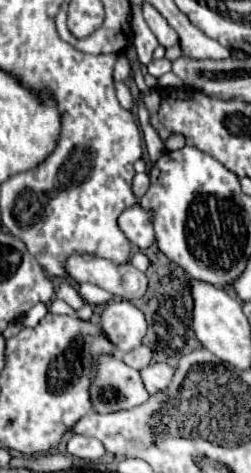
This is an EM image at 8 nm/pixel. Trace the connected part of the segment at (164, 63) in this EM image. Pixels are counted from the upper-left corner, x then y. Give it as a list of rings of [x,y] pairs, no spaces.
[[[152,59],[148,65],[146,65],[148,73],[154,75],[154,77],[160,77],[164,73],[168,73],[172,69],[172,63],[168,59]]]

